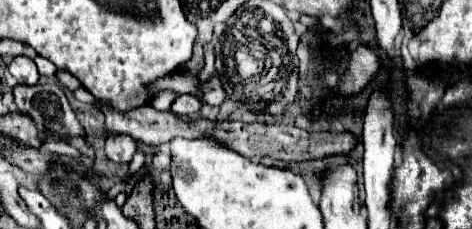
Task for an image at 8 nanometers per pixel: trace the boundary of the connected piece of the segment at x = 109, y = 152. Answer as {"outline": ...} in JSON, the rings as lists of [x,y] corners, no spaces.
{"outline":[[[126,134],[106,136],[106,156],[114,162],[130,162],[136,154],[136,142]]]}

